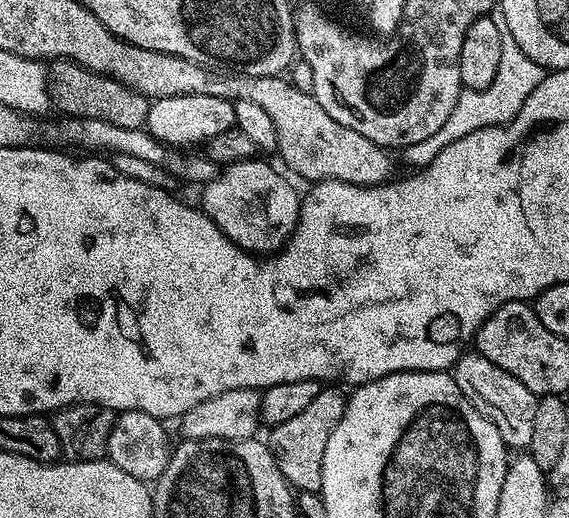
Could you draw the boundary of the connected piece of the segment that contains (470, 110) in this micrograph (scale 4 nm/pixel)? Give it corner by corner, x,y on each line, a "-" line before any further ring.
504,36
501,40
501,65
497,68
497,77
493,80
493,84
489,84
489,88
484,90
464,89
453,112
449,112
449,120
445,120
445,124
441,124
441,128
437,128
437,132
433,132
433,136
406,147
405,154
412,162
412,167
427,166
443,148
453,144
455,140
461,140
461,136
469,136
469,132
480,130
486,126
503,126
507,122
511,122
513,116
517,116
517,112
521,112
521,104
525,104
529,92
533,92
533,88
537,88
537,84
541,84
544,73
544,67
529,60
529,56
525,56
525,52
521,52
521,48
517,48
517,40

